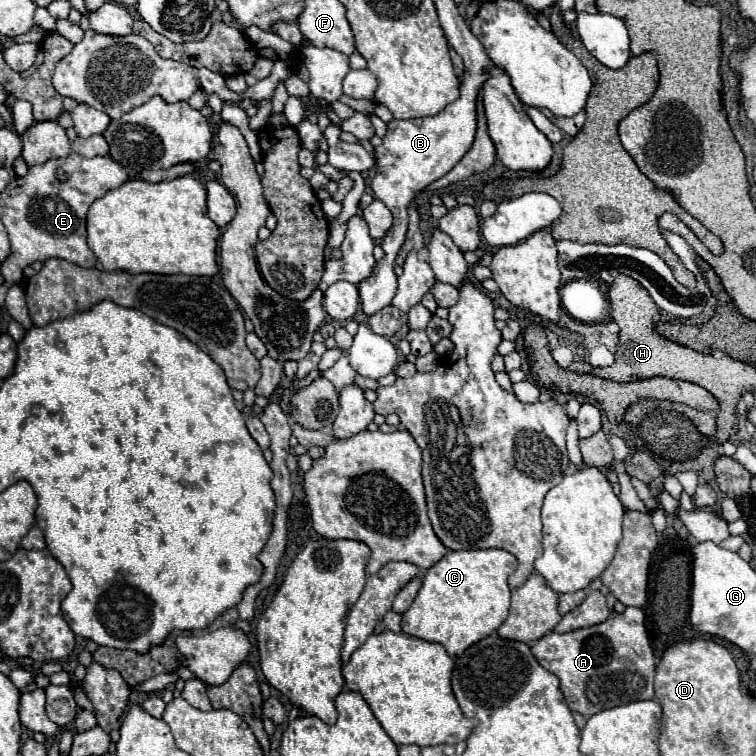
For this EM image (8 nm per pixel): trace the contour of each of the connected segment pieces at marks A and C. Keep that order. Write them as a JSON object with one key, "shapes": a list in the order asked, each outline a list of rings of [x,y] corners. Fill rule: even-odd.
{"shapes":[[[[627,607],[623,613],[611,613],[607,621],[593,627],[563,635],[551,631],[541,637],[531,651],[541,667],[559,677],[569,709],[591,717],[603,709],[641,699],[653,699],[655,655],[645,619],[641,609]]],[[[467,549],[467,551],[449,551],[441,561],[437,561],[423,579],[423,585],[413,601],[413,605],[403,613],[401,627],[403,633],[419,637],[425,641],[441,643],[449,655],[461,655],[469,645],[491,635],[509,615],[509,575],[517,569],[517,559],[503,549]]]]}

